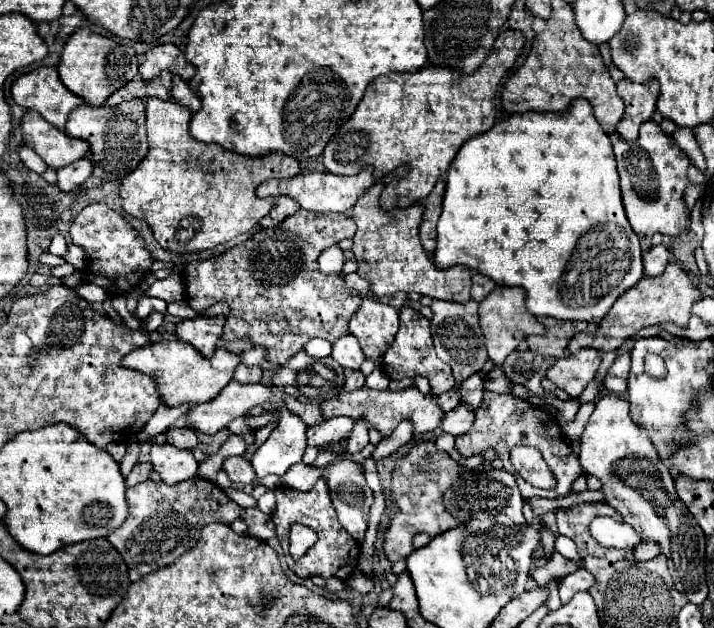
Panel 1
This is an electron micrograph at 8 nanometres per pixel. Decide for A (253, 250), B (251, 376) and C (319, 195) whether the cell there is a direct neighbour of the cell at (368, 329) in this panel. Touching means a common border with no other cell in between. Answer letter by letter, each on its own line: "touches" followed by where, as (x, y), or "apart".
A: touches (354, 295)
B: apart
C: apart

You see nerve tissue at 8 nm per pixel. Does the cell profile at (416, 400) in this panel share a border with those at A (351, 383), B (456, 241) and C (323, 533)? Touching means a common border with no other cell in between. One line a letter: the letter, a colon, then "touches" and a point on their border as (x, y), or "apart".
A: touches (354, 388)
B: apart
C: apart

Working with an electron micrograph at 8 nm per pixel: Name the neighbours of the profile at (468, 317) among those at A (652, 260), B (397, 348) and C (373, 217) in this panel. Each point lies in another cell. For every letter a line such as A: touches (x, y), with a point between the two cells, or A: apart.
A: apart
B: touches (437, 355)
C: touches (452, 300)

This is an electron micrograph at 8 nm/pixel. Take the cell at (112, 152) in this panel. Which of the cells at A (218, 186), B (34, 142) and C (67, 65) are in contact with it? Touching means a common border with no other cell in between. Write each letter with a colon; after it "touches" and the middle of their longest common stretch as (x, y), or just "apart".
A: touches (147, 144)
B: touches (78, 138)
C: touches (94, 104)

